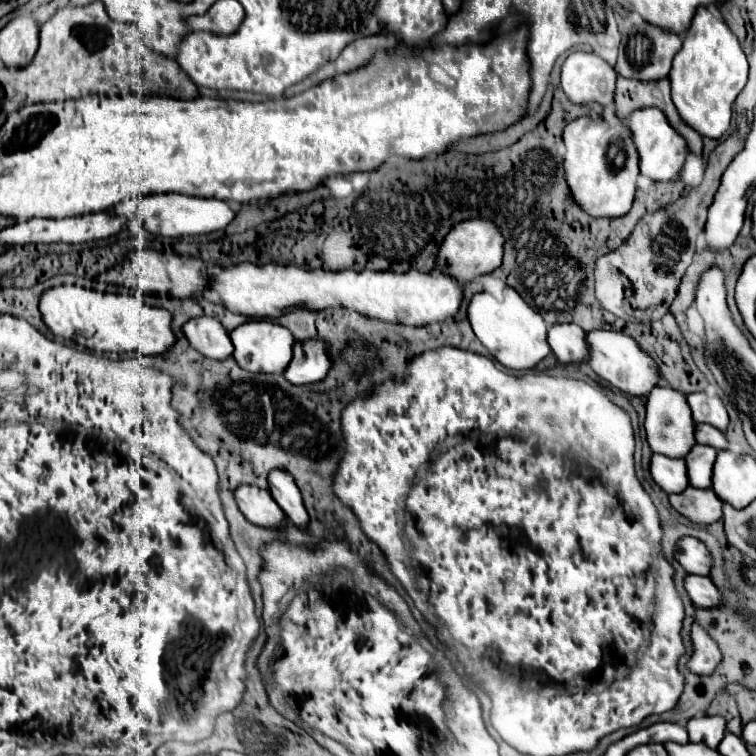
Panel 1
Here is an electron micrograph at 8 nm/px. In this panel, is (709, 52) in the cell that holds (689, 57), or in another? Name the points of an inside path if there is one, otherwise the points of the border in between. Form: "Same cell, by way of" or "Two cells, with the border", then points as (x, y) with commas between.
Same cell, by way of (694, 49)

